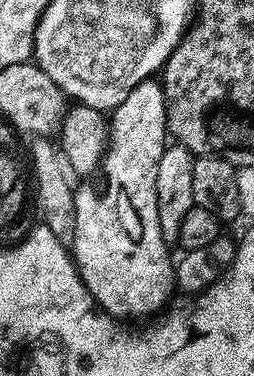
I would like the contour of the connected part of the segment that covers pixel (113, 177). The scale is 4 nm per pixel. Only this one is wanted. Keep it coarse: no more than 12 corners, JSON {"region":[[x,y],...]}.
{"region":[[165,96],[110,111],[103,198],[74,191],[69,253],[103,313],[158,315],[177,290],[159,233]]}

